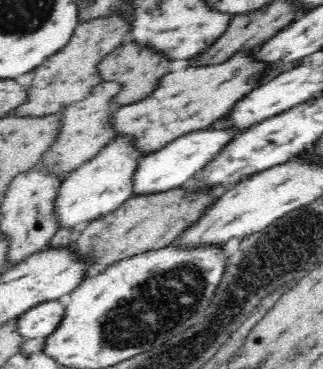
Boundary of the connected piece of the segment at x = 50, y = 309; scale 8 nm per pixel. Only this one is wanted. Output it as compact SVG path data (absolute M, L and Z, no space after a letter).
M58 300L39 303L16 318L16 332L27 339L46 338L54 333L64 317L64 307Z

